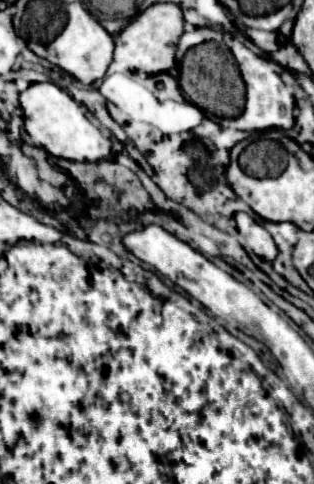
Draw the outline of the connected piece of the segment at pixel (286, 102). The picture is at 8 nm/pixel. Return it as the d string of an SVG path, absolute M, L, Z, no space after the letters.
M227 33L227 47L231 49L231 53L237 59L239 71L243 75L243 81L247 85L247 103L245 109L239 117L235 119L221 119L223 127L231 127L231 129L241 129L241 131L261 131L261 129L291 129L295 123L295 99L291 95L291 91L285 87L285 83L281 81L281 77L271 69L271 63L259 55L255 55L251 49L247 49L235 35Z

